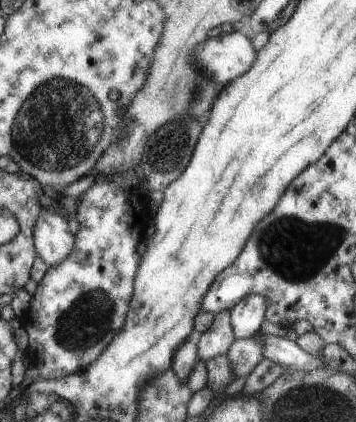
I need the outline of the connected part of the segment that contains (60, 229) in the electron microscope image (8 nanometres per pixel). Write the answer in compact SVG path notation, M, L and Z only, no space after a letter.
M41 209L32 233L37 256L41 257L48 267L58 265L74 247L74 234L67 229L67 221L53 211Z

